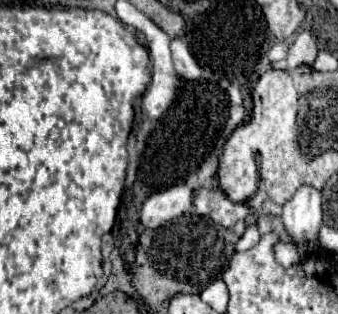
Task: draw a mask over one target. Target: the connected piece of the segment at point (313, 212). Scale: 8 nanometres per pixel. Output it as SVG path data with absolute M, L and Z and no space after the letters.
M301 186L293 198L283 206L281 220L293 242L311 242L319 234L321 220L321 192L313 186Z

